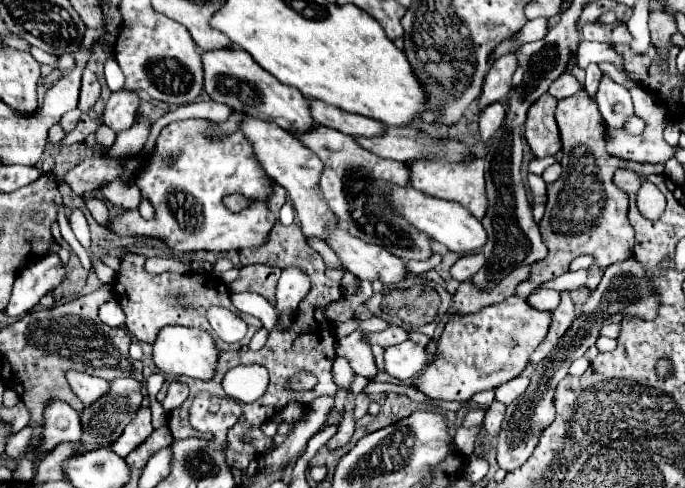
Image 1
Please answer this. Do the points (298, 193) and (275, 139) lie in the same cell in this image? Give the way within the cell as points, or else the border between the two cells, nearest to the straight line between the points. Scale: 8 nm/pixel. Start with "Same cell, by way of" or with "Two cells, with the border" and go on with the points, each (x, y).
Same cell, by way of (291, 166)

